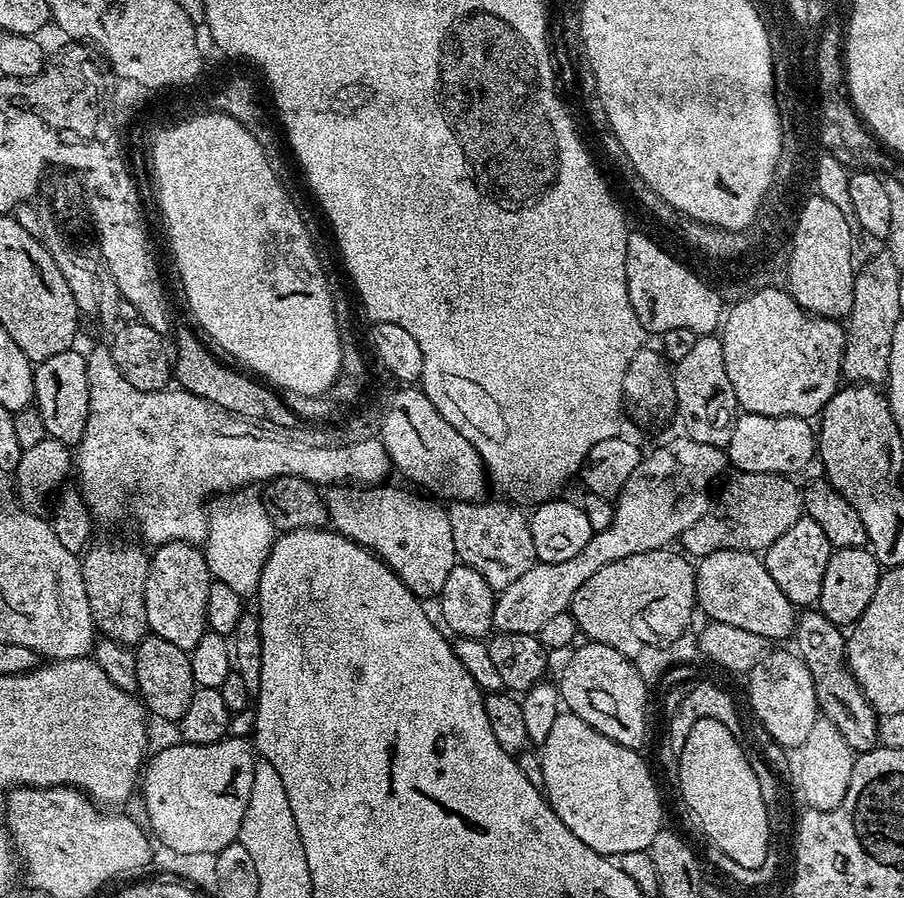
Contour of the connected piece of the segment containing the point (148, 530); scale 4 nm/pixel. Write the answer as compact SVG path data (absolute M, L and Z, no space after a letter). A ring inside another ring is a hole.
M111 347L96 348L86 356L86 382L90 386L90 410L86 418L86 430L82 434L80 443L74 448L74 476L77 476L80 495L84 497L84 501L88 503L88 509L91 510L93 517L97 521L100 520L116 520L123 514L124 508L140 523L140 532L146 539L152 543L152 546L168 544L171 540L184 540L188 544L199 545L203 541L204 536L208 532L208 509L206 502L213 498L227 494L233 490L244 490L255 480L259 482L267 482L276 480L279 476L301 476L303 480L309 480L317 486L344 486L349 482L355 482L360 486L376 486L384 480L390 473L390 461L388 452L384 449L384 445L379 439L366 442L357 442L353 445L338 446L337 448L319 448L307 442L295 444L292 440L283 440L280 436L267 436L264 432L256 432L257 425L247 420L241 420L239 416L231 416L228 412L223 412L218 406L214 406L210 402L206 402L202 398L198 398L194 394L183 390L165 390L162 392L143 392L137 390L136 387L130 386L130 382L126 382L126 378L122 378L122 374L118 370L118 366L114 366L114 358L112 357Z

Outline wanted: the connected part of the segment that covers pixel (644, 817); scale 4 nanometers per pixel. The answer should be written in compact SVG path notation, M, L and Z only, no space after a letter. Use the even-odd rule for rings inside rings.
M564 710L554 718L554 726L551 727L544 744L539 745L538 751L544 779L542 791L560 821L579 840L586 842L590 850L609 858L620 856L626 850L647 852L654 842L654 834L658 834L665 823L664 808L660 805L660 792L656 789L656 780L637 749L627 748L598 734L598 730L582 722L582 718Z

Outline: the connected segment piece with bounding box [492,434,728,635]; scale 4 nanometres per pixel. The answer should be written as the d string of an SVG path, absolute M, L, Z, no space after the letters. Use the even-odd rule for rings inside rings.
M679 435L641 459L617 496L610 526L593 533L574 558L539 561L496 596L492 624L496 632L537 635L555 614L567 611L580 586L611 562L630 554L669 547L712 506L710 486L727 467L727 453Z

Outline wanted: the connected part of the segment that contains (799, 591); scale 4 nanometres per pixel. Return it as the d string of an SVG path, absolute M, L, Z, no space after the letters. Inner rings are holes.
M807 514L801 516L774 546L762 553L766 570L770 570L770 578L778 582L778 590L790 598L790 602L797 606L812 606L817 603L822 594L822 578L826 578L826 562L830 562L834 549L826 538L822 526L814 522Z

